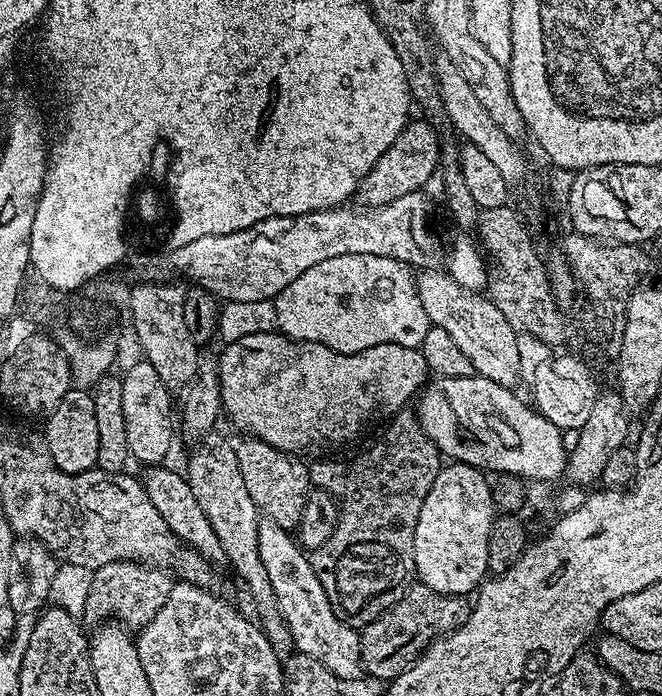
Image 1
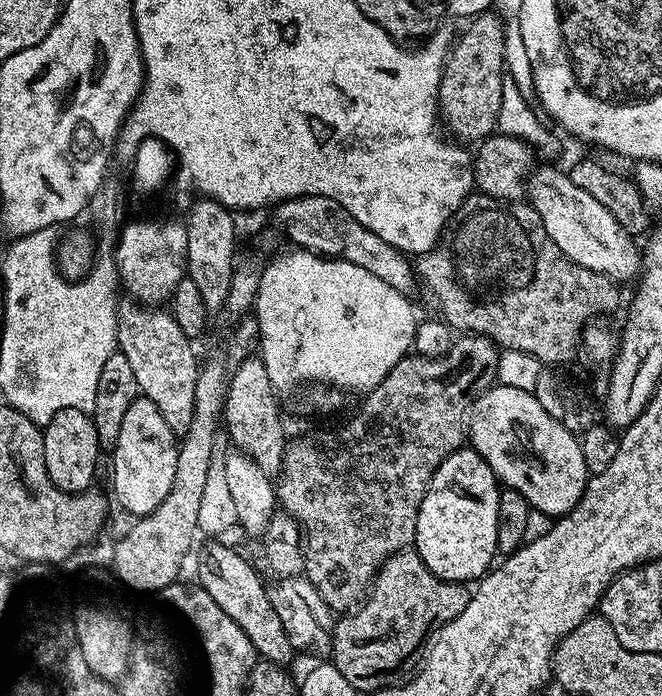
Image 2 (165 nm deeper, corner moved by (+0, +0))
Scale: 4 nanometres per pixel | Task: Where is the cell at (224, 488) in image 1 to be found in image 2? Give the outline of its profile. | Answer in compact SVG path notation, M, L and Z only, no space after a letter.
M132 298L125 299L118 304L118 351L130 362L139 391L154 402L172 432L183 436L193 418L194 388L198 386L200 373L200 364L192 349L195 348L193 341L182 334L171 311L139 303Z

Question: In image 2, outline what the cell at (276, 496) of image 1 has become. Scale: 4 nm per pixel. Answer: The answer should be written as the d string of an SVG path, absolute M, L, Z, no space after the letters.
M249 358L241 362L235 367L231 373L228 385L228 398L224 402L224 418L223 425L225 433L228 432L229 441L239 451L251 457L251 459L262 468L263 472L269 476L274 476L279 473L284 457L284 448L287 444L286 426L282 424L280 418L280 410L278 408L278 389L270 382L270 374L266 374L266 366L263 360L259 358Z

